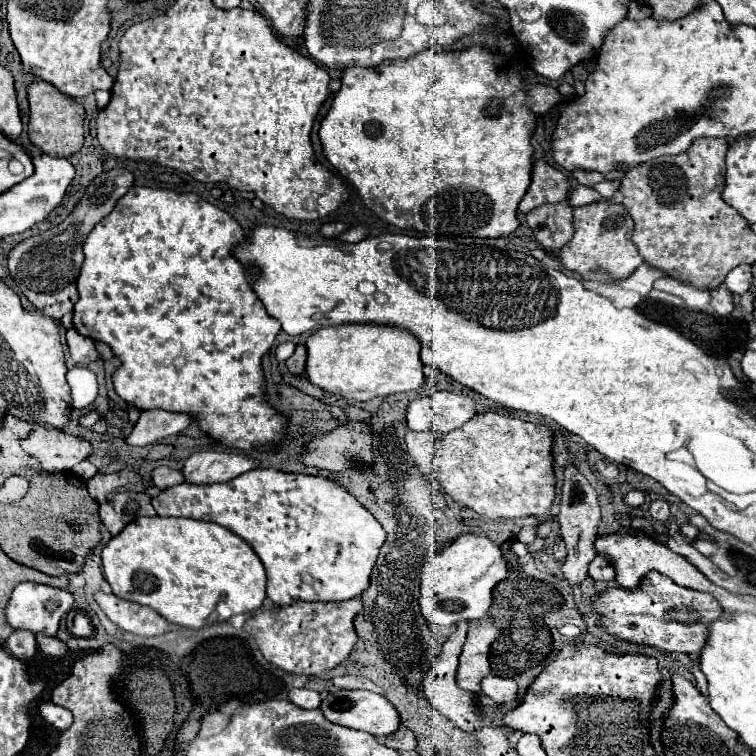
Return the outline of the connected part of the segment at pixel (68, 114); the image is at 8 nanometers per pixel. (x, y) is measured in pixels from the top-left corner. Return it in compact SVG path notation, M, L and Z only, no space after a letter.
M34 80L28 86L28 102L30 102L30 124L28 136L30 142L36 144L44 154L70 158L84 144L84 108L74 98L58 92L50 82Z

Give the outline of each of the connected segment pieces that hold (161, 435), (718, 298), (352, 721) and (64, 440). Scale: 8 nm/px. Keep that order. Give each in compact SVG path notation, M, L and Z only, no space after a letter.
M144 410L140 412L138 424L124 438L124 442L128 446L154 444L158 440L164 440L166 436L180 434L182 430L186 430L190 422L192 418L188 414L176 414L176 412L166 412L166 410Z
M724 284L716 290L712 290L710 294L712 294L712 308L720 316L730 316L730 312L734 310L734 302L732 302L732 294L724 288Z
M338 690L334 694L328 694L322 700L320 710L334 724L354 728L354 730L362 730L362 732L368 732L368 734L378 736L378 738L384 738L384 736L396 732L400 726L396 708L392 704L388 704L388 700L382 694L368 692L368 690Z
M34 424L32 434L22 440L22 448L48 472L68 472L92 454L92 444L86 438L64 434L58 428L46 428L42 424Z

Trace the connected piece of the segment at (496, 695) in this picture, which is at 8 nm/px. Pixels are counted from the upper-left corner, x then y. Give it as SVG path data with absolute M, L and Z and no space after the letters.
M488 674L482 680L482 694L494 702L514 702L516 692L518 692L518 688L512 678L500 678L500 676Z

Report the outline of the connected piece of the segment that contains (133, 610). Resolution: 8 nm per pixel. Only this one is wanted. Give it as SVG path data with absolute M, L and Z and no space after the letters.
M96 594L96 602L102 606L106 616L118 624L122 630L132 632L136 636L160 636L170 630L170 622L164 620L158 612L146 606L138 606L134 602L126 602L114 594Z

